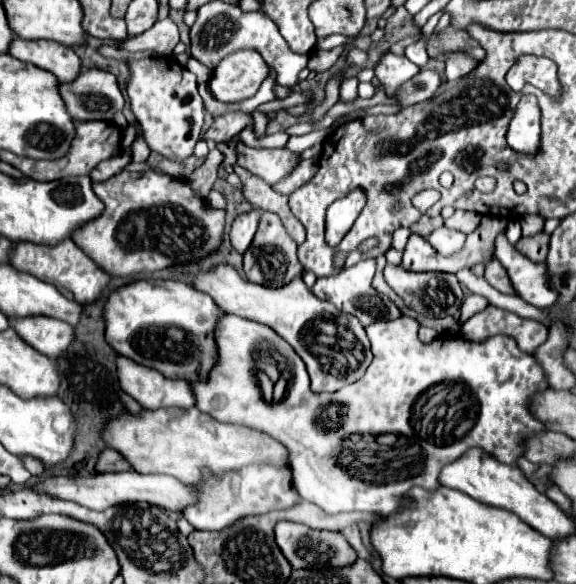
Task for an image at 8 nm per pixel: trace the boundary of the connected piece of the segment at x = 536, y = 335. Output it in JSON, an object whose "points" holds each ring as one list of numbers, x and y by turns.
{"points":[[488,305,484,311,472,315,462,327,462,335,470,341,484,341,496,333,516,339,524,353,534,353,546,341,546,327,538,321,522,319,516,313]]}

